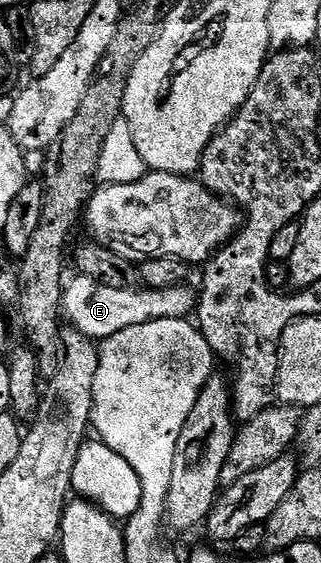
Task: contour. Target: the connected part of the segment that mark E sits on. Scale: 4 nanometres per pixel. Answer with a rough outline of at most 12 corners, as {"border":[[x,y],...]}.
{"border":[[76,275],[66,323],[96,342],[129,326],[190,317],[190,287],[114,288]]}

